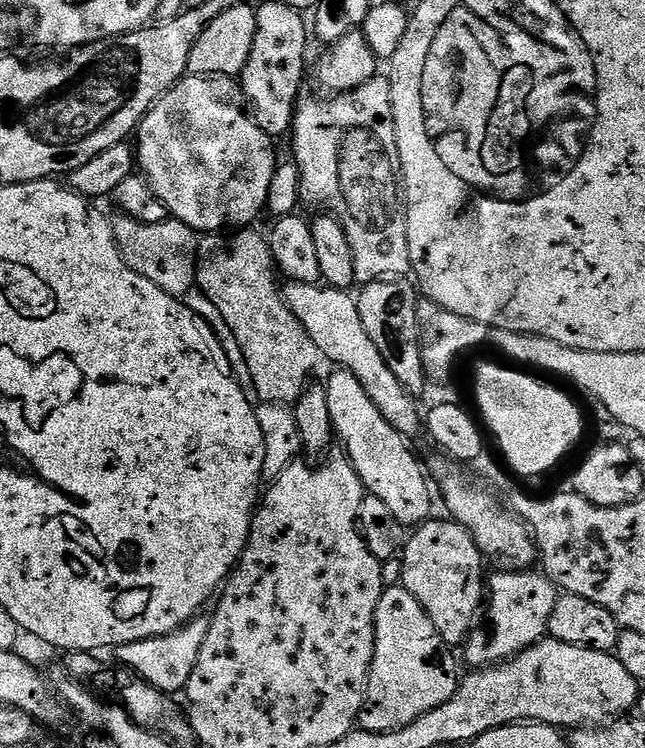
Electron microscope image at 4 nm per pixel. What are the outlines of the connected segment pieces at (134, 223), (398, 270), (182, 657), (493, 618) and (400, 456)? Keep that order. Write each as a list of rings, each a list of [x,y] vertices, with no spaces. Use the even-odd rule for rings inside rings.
[[[123,214],[112,220],[118,250],[125,262],[142,278],[150,278],[166,294],[183,298],[196,284],[198,236],[180,220],[171,218],[163,224],[147,224]]]
[[[378,74],[370,82],[358,86],[349,92],[341,92],[333,95],[328,100],[315,100],[314,97],[305,95],[296,105],[296,113],[292,119],[292,152],[294,162],[300,168],[300,198],[305,205],[313,204],[316,210],[325,204],[327,211],[336,216],[342,222],[346,230],[346,238],[350,238],[350,246],[354,250],[354,270],[356,279],[361,285],[372,284],[376,280],[385,278],[404,278],[412,271],[410,262],[410,250],[406,238],[406,222],[404,221],[404,208],[402,207],[402,181],[398,175],[400,159],[398,158],[398,146],[396,145],[396,131],[394,130],[394,106],[392,105],[392,81],[387,75]]]
[[[201,614],[168,636],[117,644],[111,649],[110,656],[120,663],[117,665],[135,672],[150,686],[169,694],[183,693],[190,682],[190,674],[194,674],[194,666],[198,666],[198,654],[202,654],[202,642],[206,642],[206,634],[210,634],[210,619],[207,615]]]
[[[496,570],[493,576],[491,573],[486,584],[490,593],[490,599],[486,604],[488,633],[485,636],[469,635],[462,648],[465,662],[472,664],[468,666],[473,669],[487,668],[489,664],[511,660],[522,650],[533,648],[538,641],[545,639],[548,619],[554,612],[558,589],[547,575],[537,572],[536,570]]]
[[[346,370],[333,371],[333,376],[326,380],[326,402],[330,402],[330,422],[334,429],[335,439],[341,444],[343,455],[354,466],[358,478],[364,483],[364,491],[369,496],[382,498],[382,502],[390,509],[390,514],[398,518],[398,522],[405,526],[419,526],[433,515],[432,492],[428,489],[428,476],[420,465],[418,457],[412,453],[409,441],[403,432],[394,430],[386,418],[382,418],[382,410],[374,406],[370,394],[362,390],[362,382],[354,378]]]

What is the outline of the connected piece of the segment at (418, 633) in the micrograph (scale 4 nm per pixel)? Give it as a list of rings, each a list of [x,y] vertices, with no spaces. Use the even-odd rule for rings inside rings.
[[[403,586],[385,588],[376,611],[376,641],[359,727],[365,732],[393,732],[410,726],[422,714],[450,702],[458,676],[448,665],[449,645],[434,630],[418,598]]]

